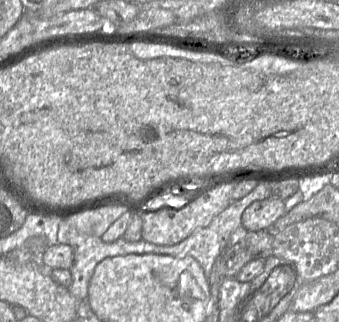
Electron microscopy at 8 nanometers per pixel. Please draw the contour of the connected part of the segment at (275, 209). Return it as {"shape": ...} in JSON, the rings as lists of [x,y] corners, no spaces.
{"shape":[[[270,196],[249,205],[241,217],[241,226],[247,231],[267,231],[286,213],[285,202]]]}

